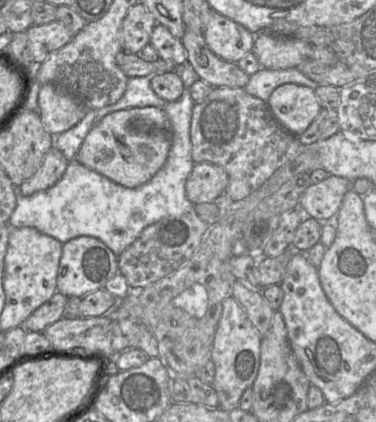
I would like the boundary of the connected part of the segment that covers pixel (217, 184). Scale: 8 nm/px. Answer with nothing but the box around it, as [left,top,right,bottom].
[185,163,229,203]

